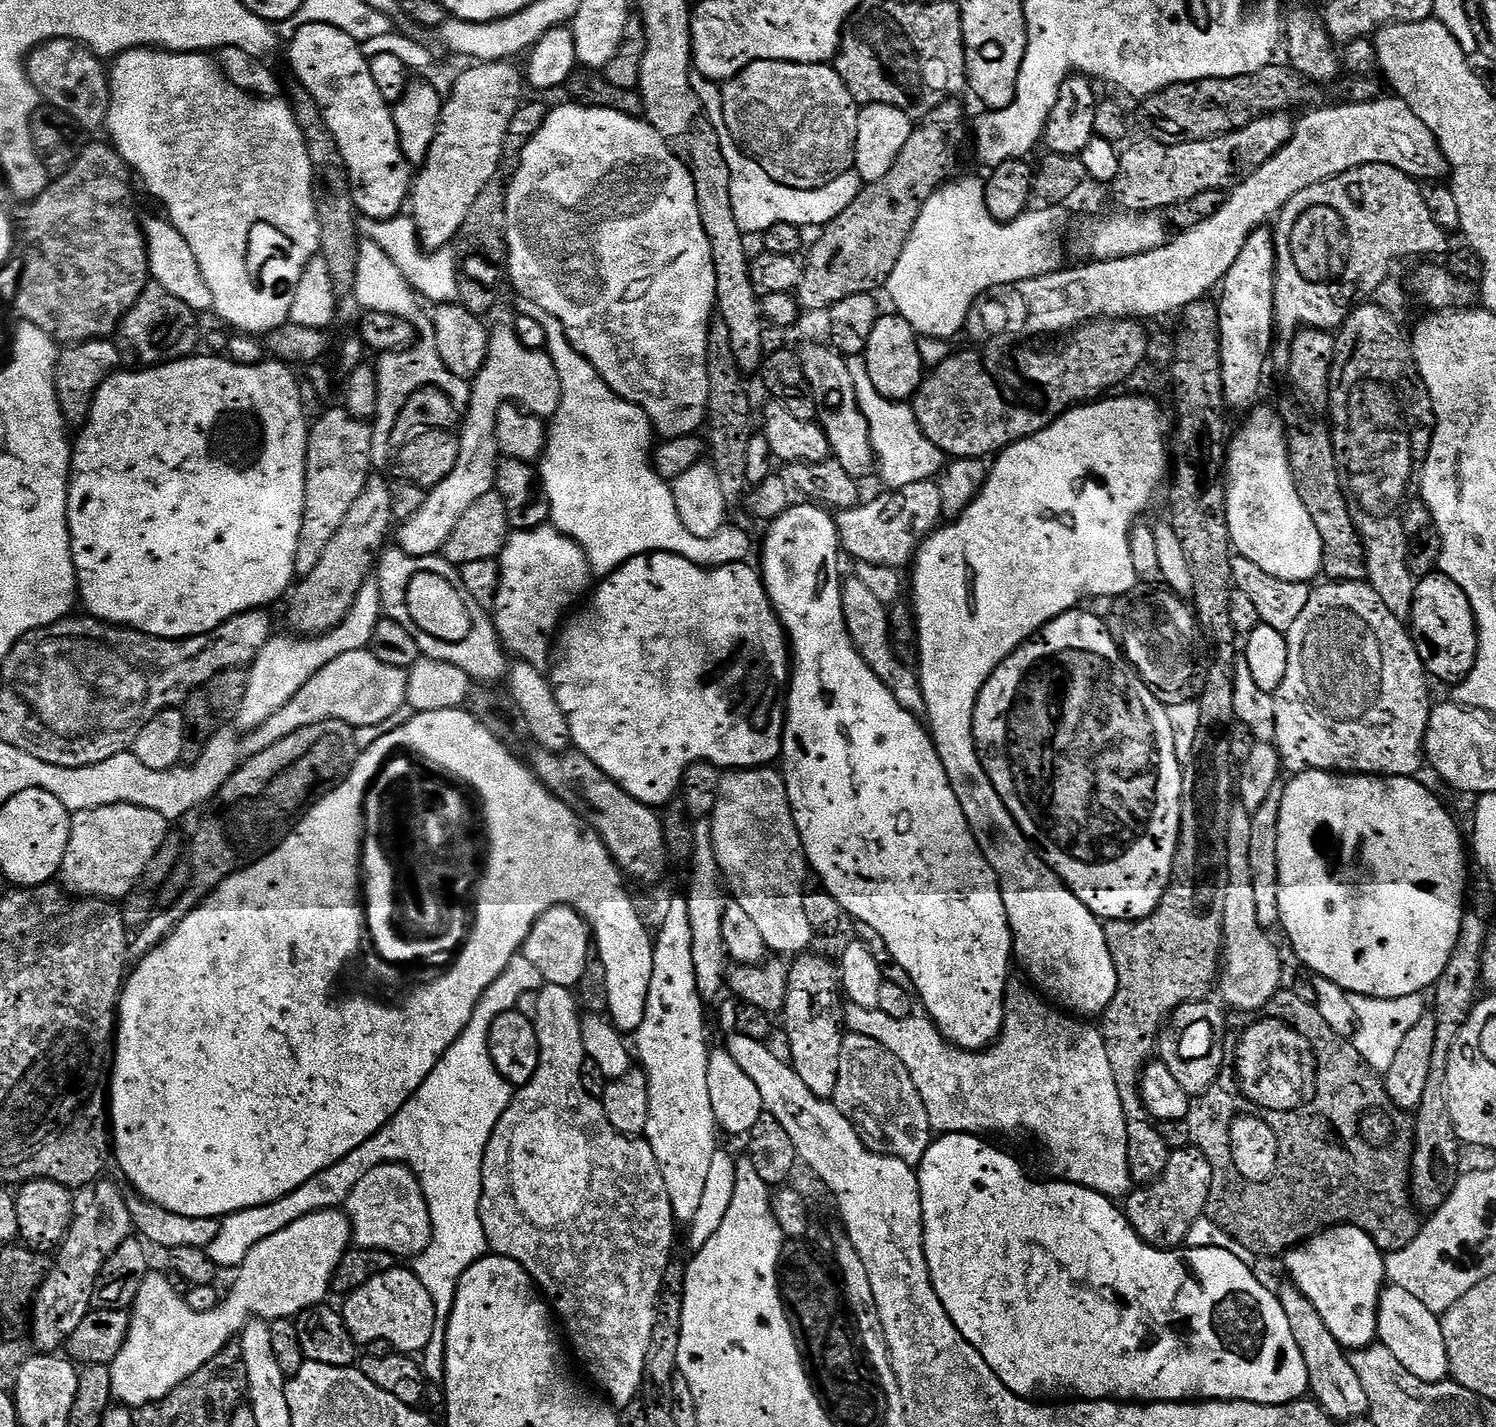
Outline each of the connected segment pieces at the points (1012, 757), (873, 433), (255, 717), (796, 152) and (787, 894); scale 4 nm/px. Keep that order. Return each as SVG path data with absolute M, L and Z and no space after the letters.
M1073 610L1064 612L1058 618L1054 618L1045 628L1040 629L1035 638L1029 640L1026 644L1020 645L1014 654L1010 654L1010 658L1003 660L998 666L998 670L994 670L994 674L988 679L986 686L981 690L980 696L976 700L976 709L974 710L976 753L980 756L980 761L986 770L986 774L990 774L990 782L994 782L994 790L998 790L1002 802L1006 802L1006 810L1010 810L1014 822L1018 822L1018 826L1024 831L1024 837L1032 841L1036 851L1040 853L1041 858L1044 859L1044 863L1051 868L1052 873L1054 873L1096 917L1104 922L1110 920L1145 920L1145 918L1152 915L1154 909L1160 905L1164 897L1164 892L1168 889L1168 883L1172 880L1172 867L1174 866L1174 858L1178 850L1178 842L1180 841L1180 819L1182 818L1182 802L1180 799L1182 798L1184 770L1178 762L1178 750L1174 750L1174 730L1170 730L1170 718L1168 717L1166 705L1152 693L1151 688L1145 684L1139 672L1124 659L1124 653L1116 647L1116 639L1108 632L1107 623L1105 623L1101 617L1099 620L1092 612L1080 611L1081 610Z
M863 358L849 359L848 369L850 378L854 378L854 394L858 398L860 413L868 423L872 453L876 456L876 468L878 476L880 472L883 487L895 490L914 482L939 477L946 463L944 451L934 446L934 442L930 442L926 434L922 434L911 403L887 400L885 396L878 394L878 390L874 390L874 382L870 382L868 367Z
M369 582L358 590L358 598L354 598L350 614L346 614L346 618L334 630L315 638L301 638L296 634L273 635L247 669L246 698L242 698L235 723L241 724L244 730L262 726L262 722L266 722L270 714L278 714L278 710L282 710L282 706L286 706L286 702L290 702L290 698L294 698L294 694L298 694L298 690L302 690L302 686L306 686L306 682L310 682L310 678L318 674L322 666L326 666L326 662L334 662L338 654L367 649L381 618L380 586L379 583Z
M759 60L742 69L732 80L727 81L722 88L722 110L724 111L724 126L734 138L736 145L747 154L774 182L782 186L790 186L794 190L818 190L818 186L826 186L826 182L834 182L842 174L853 171L856 167L856 139L858 138L858 118L861 105L857 104L846 82L837 74L831 63L827 64L795 64L789 60Z
M772 766L725 771L720 777L718 802L710 817L710 827L716 865L720 867L723 883L727 891L728 888L732 891L729 892L731 899L738 901L742 910L750 914L750 919L754 926L758 926L768 949L788 958L807 953L811 949L808 947L811 946L812 940L814 941L814 933L810 930L810 921L806 918L804 905L806 857L798 826L792 817L783 775Z

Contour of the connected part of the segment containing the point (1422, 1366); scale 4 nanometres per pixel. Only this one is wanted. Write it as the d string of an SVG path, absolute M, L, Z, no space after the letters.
M1395 1286L1385 1287L1380 1294L1378 1306L1378 1330L1376 1331L1379 1343L1384 1345L1414 1378L1422 1378L1422 1382L1437 1384L1440 1380L1449 1379L1448 1355L1446 1354L1446 1338L1442 1338L1440 1316L1426 1310L1414 1294Z

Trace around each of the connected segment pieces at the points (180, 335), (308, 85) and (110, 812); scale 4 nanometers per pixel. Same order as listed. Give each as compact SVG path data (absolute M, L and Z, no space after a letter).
M150 282L142 290L138 302L120 320L114 343L120 359L129 369L156 368L193 355L200 344L200 324L197 313L181 302L161 284Z
M306 24L294 34L287 48L288 60L305 88L303 91L316 100L330 134L334 134L338 142L338 150L348 171L348 181L352 183L352 201L356 203L357 213L364 220L392 220L401 215L410 200L414 172L402 154L392 108L371 77L369 57L364 55L363 47L332 25Z
M115 804L77 812L72 817L70 842L60 867L63 887L80 898L123 901L169 834L170 822L142 806Z

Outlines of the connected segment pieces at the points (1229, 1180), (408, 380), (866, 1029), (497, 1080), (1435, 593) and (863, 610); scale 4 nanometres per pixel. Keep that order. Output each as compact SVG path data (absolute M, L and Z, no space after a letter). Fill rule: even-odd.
M1281 990L1276 999L1258 1012L1243 1013L1236 1027L1229 1027L1224 1037L1224 1064L1220 1077L1203 1096L1197 1096L1188 1105L1186 1118L1168 1122L1162 1131L1176 1148L1196 1148L1208 1157L1212 1167L1212 1189L1208 1195L1207 1219L1214 1221L1237 1245L1256 1256L1276 1256L1293 1249L1297 1244L1312 1239L1319 1232L1339 1224L1358 1226L1387 1254L1397 1252L1410 1242L1414 1242L1422 1227L1422 1216L1418 1211L1410 1191L1412 1179L1412 1155L1416 1145L1416 1121L1407 1111L1400 1109L1387 1093L1385 1077L1373 1072L1372 1067L1358 1054L1351 1039L1341 1038L1330 1030L1330 1026L1318 1014L1315 1003L1295 996L1292 990ZM1254 1023L1253 1033L1248 1025ZM1246 1040L1252 1048L1252 1060L1256 1060L1256 1044L1260 1040L1312 1040L1316 1044L1316 1075L1310 1080L1310 1088L1326 1088L1326 1092L1310 1092L1315 1100L1326 1100L1324 1108L1330 1108L1332 1118L1328 1118L1326 1130L1320 1134L1310 1134L1310 1140L1298 1140L1298 1144L1280 1144L1280 1165L1277 1175L1265 1184L1250 1182L1238 1174L1234 1166L1234 1154L1230 1142L1232 1123L1241 1116L1256 1116L1266 1122L1278 1134L1276 1120L1283 1110L1280 1100L1272 1096L1268 1100L1268 1072L1256 1080L1256 1064L1239 1068L1238 1054L1240 1041Z
M361 239L358 264L354 274L354 286L352 296L361 304L364 312L381 312L382 314L394 314L406 322L410 322L417 333L424 334L417 339L411 348L403 348L401 352L385 352L375 361L374 367L378 378L378 406L376 414L370 421L372 430L372 466L376 470L384 470L389 467L388 447L390 446L390 434L398 422L398 414L402 406L420 388L437 388L442 390L450 398L450 402L458 410L467 409L472 393L469 381L458 378L446 370L442 358L438 354L435 336L428 334L432 331L432 317L426 311L421 297L416 295L414 289L408 285L408 279L390 262L390 254L382 250L373 240Z
M1013 979L1004 992L1004 1024L1000 1028L999 1036L996 1037L996 1043L991 1045L991 1047L989 1047L987 1050L981 1050L979 1052L967 1052L967 1050L964 1048L958 1048L956 1045L950 1044L946 1037L943 1036L939 1030L937 1030L936 1023L934 1023L933 1020L928 1019L927 1015L924 1014L913 1014L899 1020L898 1018L890 1018L890 1014L882 1014L879 1008L867 1008L866 1006L854 1006L853 1004L848 1004L844 1010L844 1022L848 1032L862 1034L865 1036L865 1038L874 1038L874 1042L882 1042L882 1046L886 1046L886 1050L890 1050L890 1054L894 1054L894 1058L898 1058L898 1062L902 1062L902 1066L906 1066L906 1070L910 1070L910 1078L914 1078L914 1086L922 1098L922 1106L926 1106L926 1114L930 1118L933 1129L935 1129L937 1133L947 1134L949 1132L970 1132L973 1134L988 1134L984 1132L1029 1132L1030 1135L1037 1136L1037 1138L1040 1139L1046 1147L1048 1147L1048 1156L1050 1159L1052 1159L1052 1172L1054 1175L1056 1175L1053 1177L1059 1178L1061 1181L1067 1182L1069 1184L1077 1184L1083 1188L1089 1188L1098 1194L1102 1194L1103 1196L1107 1196L1109 1198L1117 1198L1116 1196L1120 1196L1119 1198L1127 1197L1128 1193L1133 1191L1134 1185L1132 1183L1132 1175L1130 1174L1130 1162L1128 1161L1126 1118L1124 1117L1124 1111L1122 1110L1122 1098L1118 1098L1118 1086L1114 1086L1114 1070L1110 1070L1110 1058L1106 1054L1104 1033L1099 1027L1091 1028L1091 1026L1088 1025L1091 1023L1085 1022L1083 1019L1077 1018L1075 1015L1065 1014L1059 1007L1053 1006L1051 1003L1049 1003L1049 1001L1045 999L1045 997L1041 995L1039 991L1033 990L1027 983L1025 983L1023 979L1020 980Z
M522 954L514 955L510 958L510 964L478 998L478 1006L474 1006L474 1014L470 1014L470 1022L458 1034L458 1038L442 1054L438 1066L418 1086L418 1090L398 1110L398 1114L378 1134L374 1134L366 1142L358 1146L358 1150L350 1150L346 1158L334 1162L326 1170L314 1174L310 1182L302 1182L298 1190L270 1202L266 1206L254 1206L241 1212L235 1212L220 1220L218 1234L214 1234L214 1242L210 1242L207 1254L216 1263L217 1269L235 1270L240 1267L240 1263L262 1242L262 1238L270 1238L270 1234L278 1234L278 1230L286 1230L290 1222L298 1222L298 1218L306 1218L306 1214L314 1214L318 1210L330 1210L347 1205L350 1194L370 1170L374 1170L383 1164L405 1164L407 1168L418 1178L418 1182L424 1191L424 1197L430 1210L432 1219L432 1241L430 1246L426 1246L424 1253L414 1260L414 1271L418 1282L426 1286L426 1294L430 1294L430 1302L434 1302L434 1334L430 1334L430 1342L426 1342L422 1353L422 1367L424 1378L428 1384L443 1385L444 1371L446 1370L446 1330L448 1329L448 1319L454 1306L454 1298L458 1290L458 1282L474 1262L478 1262L489 1251L486 1242L486 1234L482 1230L482 1218L480 1217L480 1199L482 1198L482 1158L486 1154L486 1146L490 1142L490 1134L494 1134L494 1126L498 1126L498 1118L506 1110L506 1106L512 1101L514 1095L513 1085L509 1084L498 1074L494 1062L490 1058L488 1049L488 1039L490 1038L490 1026L494 1026L494 1018L498 1014L506 1014L513 1011L522 998L522 994L527 992L539 992L545 985L542 973L530 963L530 958Z
M1443 574L1423 577L1416 585L1410 631L1424 670L1433 681L1455 686L1467 678L1476 661L1480 635L1476 632L1476 615L1462 586Z
M855 574L849 575L849 580L847 577L841 583L840 593L842 594L842 614L846 618L848 633L856 644L857 650L862 654L862 658L874 670L874 674L882 678L890 694L898 698L898 706L902 706L902 710L910 710L910 714L923 717L926 710L926 698L922 698L919 675L897 659L893 648L888 621L889 605L878 602L878 597Z

